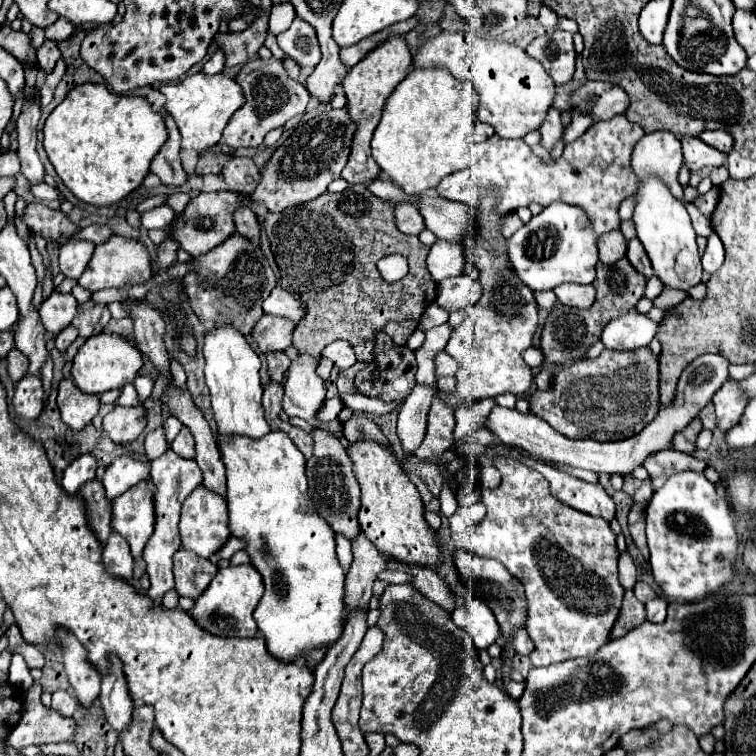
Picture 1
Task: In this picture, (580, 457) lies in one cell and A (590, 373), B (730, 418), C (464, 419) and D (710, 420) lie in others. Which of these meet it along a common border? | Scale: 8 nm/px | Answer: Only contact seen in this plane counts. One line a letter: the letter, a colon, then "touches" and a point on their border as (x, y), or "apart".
A: touches (592, 438)
B: touches (718, 389)
C: touches (488, 415)
D: touches (703, 408)

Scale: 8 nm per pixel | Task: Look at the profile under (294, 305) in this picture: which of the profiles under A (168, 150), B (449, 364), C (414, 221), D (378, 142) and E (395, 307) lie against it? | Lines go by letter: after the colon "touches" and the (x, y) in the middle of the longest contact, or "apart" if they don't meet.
A: apart
B: apart
C: apart
D: apart
E: touches (299, 299)

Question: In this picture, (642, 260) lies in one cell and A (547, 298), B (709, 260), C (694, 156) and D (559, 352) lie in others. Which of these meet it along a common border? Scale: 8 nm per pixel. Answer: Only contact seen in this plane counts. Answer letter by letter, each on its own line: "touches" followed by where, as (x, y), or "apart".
A: apart
B: apart
C: apart
D: touches (635, 268)

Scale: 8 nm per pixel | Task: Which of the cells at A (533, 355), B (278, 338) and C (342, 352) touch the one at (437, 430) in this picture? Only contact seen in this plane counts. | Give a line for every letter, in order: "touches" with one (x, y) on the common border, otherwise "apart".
A: apart
B: apart
C: apart

